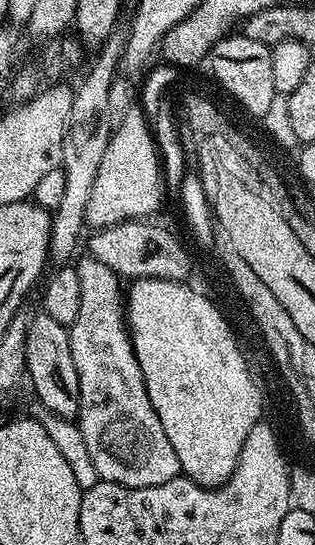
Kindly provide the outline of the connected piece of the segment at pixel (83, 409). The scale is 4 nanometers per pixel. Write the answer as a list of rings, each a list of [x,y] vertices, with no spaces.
[[[84,256],[77,262],[75,271],[77,280],[81,282],[81,309],[77,311],[77,320],[69,329],[73,365],[77,367],[79,385],[77,425],[89,450],[89,457],[104,482],[116,482],[134,490],[165,484],[165,480],[180,477],[179,461],[177,452],[173,452],[173,444],[169,444],[169,436],[165,436],[165,428],[161,428],[157,412],[153,412],[153,404],[149,404],[149,392],[135,359],[135,349],[125,321],[125,290],[121,279],[118,274],[105,268],[105,264],[90,256]]]

